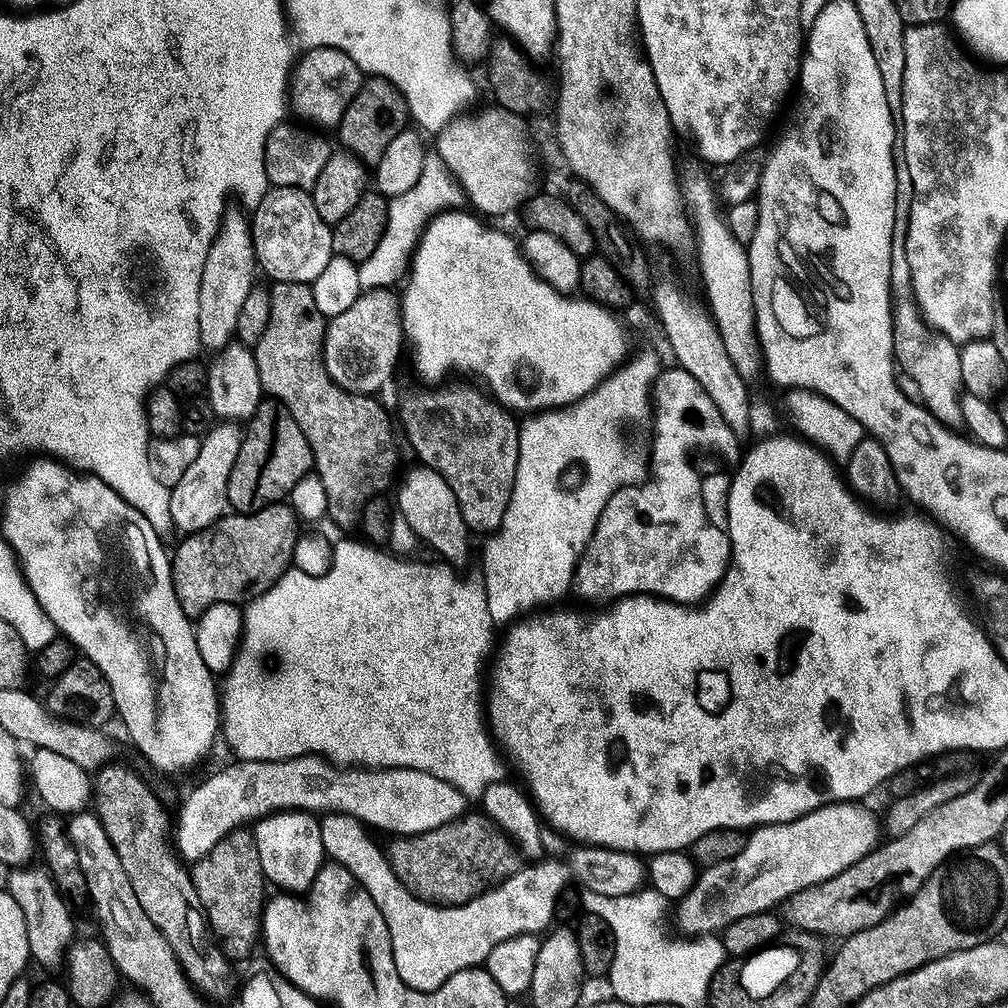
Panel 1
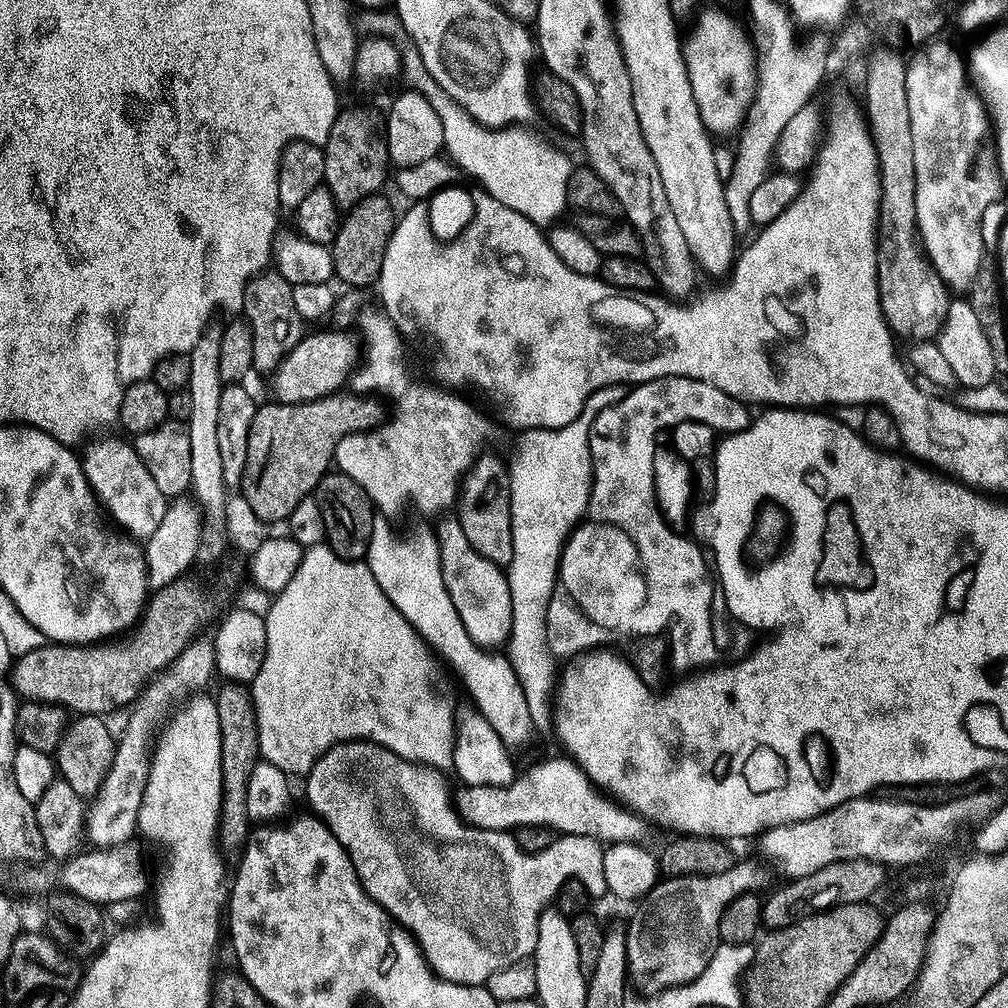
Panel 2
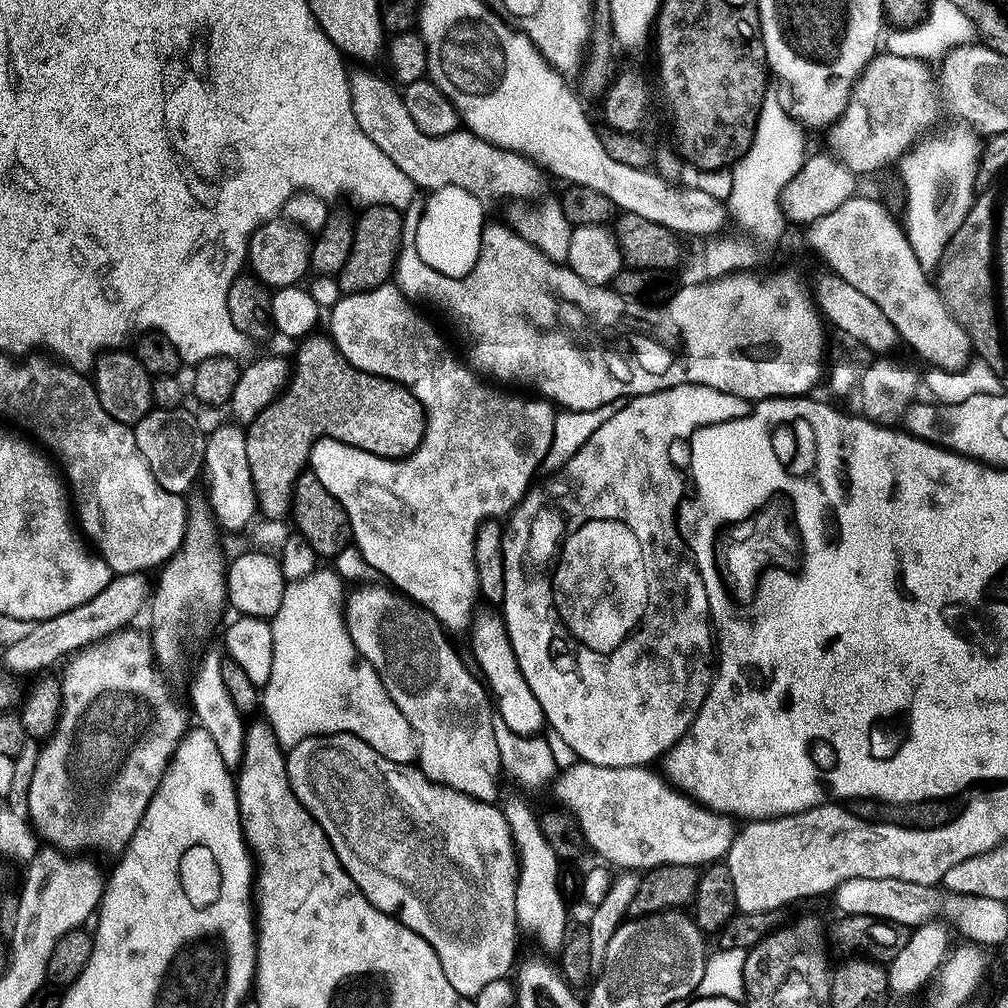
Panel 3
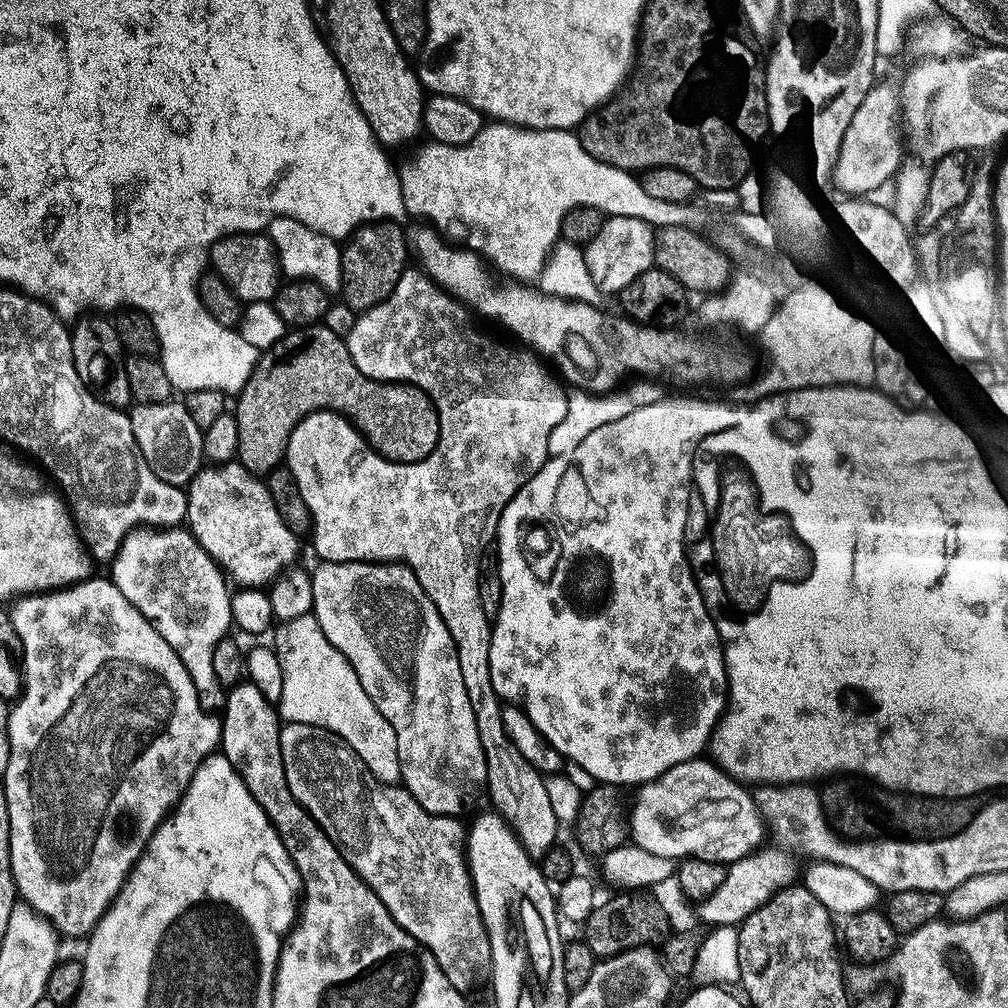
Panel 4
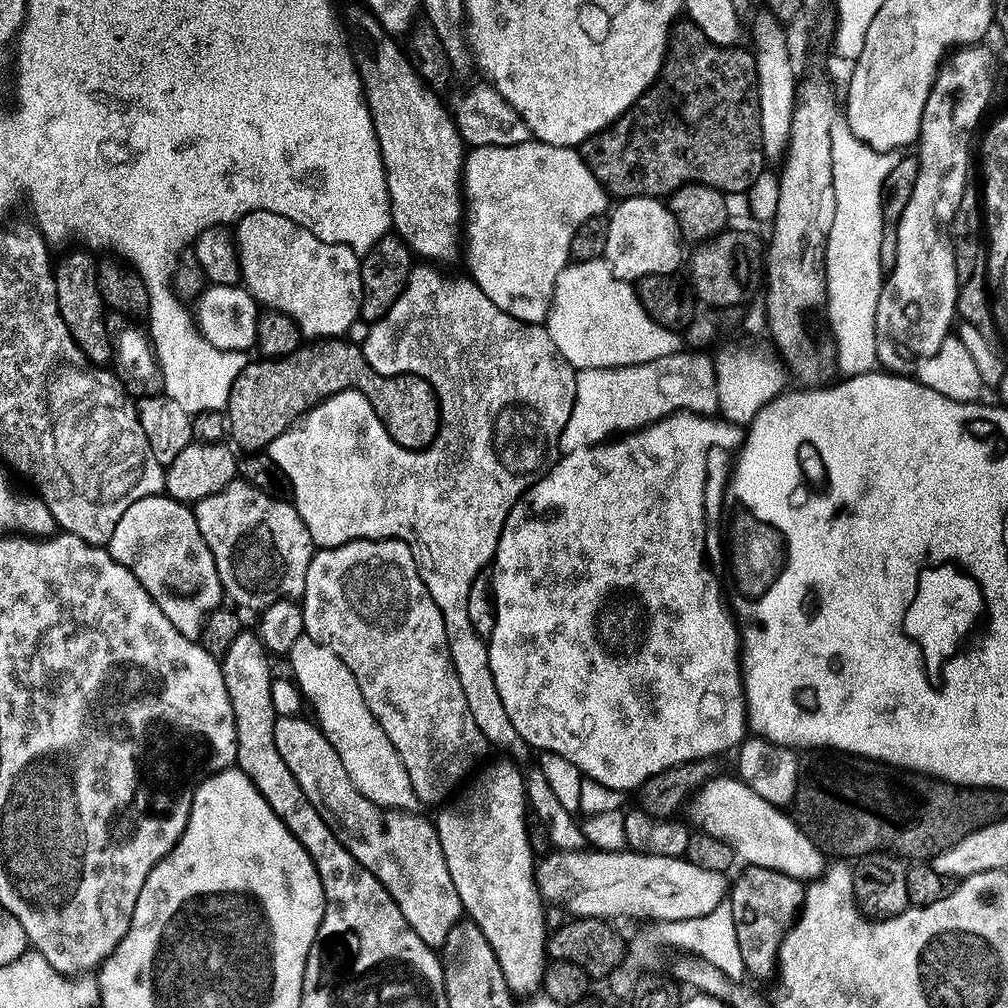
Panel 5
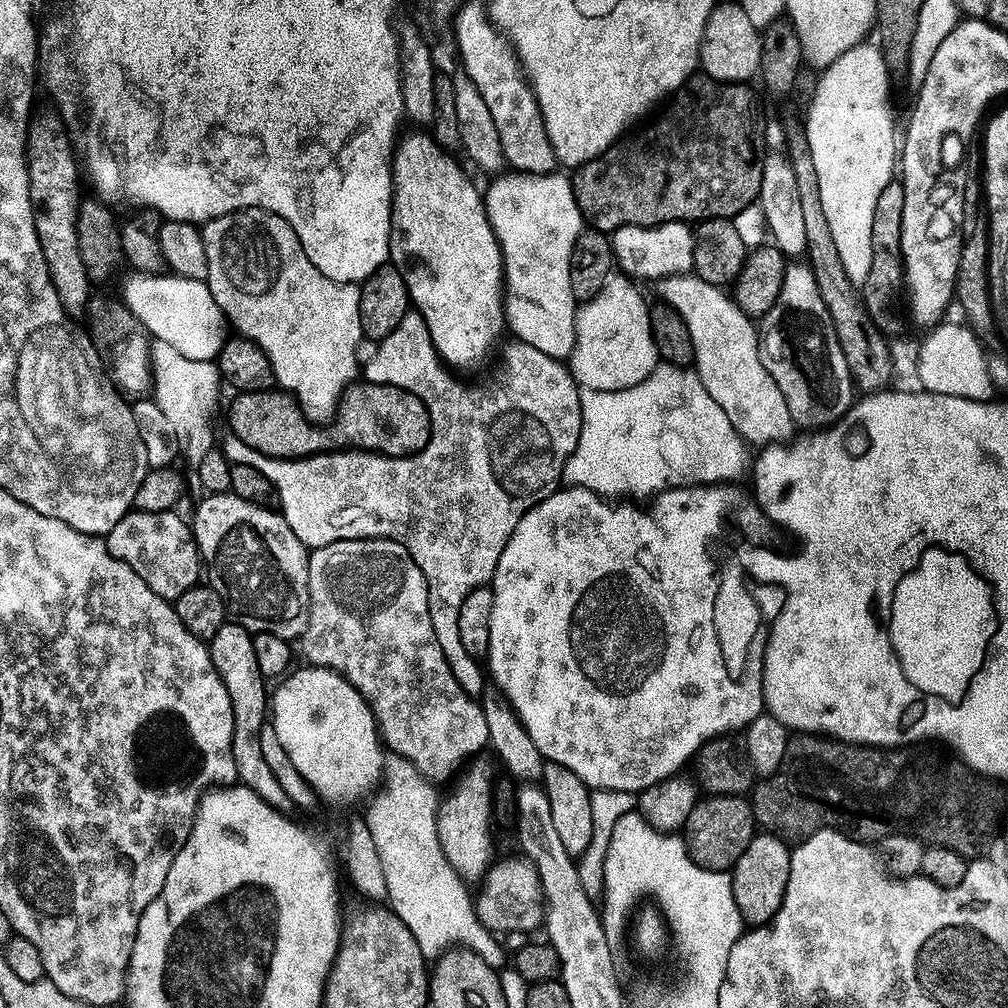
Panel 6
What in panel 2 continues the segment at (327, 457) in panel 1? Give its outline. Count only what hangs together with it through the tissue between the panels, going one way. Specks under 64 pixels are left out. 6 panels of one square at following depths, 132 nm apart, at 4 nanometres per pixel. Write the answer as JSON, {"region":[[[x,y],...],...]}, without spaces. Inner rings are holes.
{"region":[[[261,270],[249,280],[244,288],[242,305],[243,319],[248,321],[254,340],[253,369],[258,373],[271,374],[297,342],[306,335],[305,321],[301,320],[294,306],[291,284],[277,270]]]}

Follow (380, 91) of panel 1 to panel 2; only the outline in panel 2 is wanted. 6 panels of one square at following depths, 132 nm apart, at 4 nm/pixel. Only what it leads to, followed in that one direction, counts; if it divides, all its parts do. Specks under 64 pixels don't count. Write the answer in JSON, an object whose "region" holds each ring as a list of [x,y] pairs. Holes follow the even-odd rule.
{"region":[[[352,108],[349,112],[341,111],[337,115],[334,126],[328,135],[328,141],[322,145],[324,154],[324,179],[323,187],[330,190],[330,194],[334,198],[336,207],[341,210],[351,210],[356,205],[361,204],[367,196],[377,195],[381,191],[380,188],[384,183],[389,183],[390,172],[388,176],[388,168],[390,169],[390,161],[388,158],[388,139],[384,136],[384,124],[382,116],[376,112],[371,112],[368,108]]]}

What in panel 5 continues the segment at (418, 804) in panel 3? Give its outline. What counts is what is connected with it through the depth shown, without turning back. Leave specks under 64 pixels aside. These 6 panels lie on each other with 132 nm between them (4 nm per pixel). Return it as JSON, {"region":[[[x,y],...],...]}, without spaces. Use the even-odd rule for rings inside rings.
{"region":[[[280,714],[276,717],[274,742],[278,746],[278,754],[282,754],[282,762],[290,766],[290,774],[298,778],[298,786],[302,786],[306,798],[310,798],[314,810],[318,810],[326,826],[334,830],[342,846],[346,846],[346,850],[354,854],[356,861],[366,866],[366,870],[370,870],[370,874],[374,874],[374,878],[378,878],[378,882],[386,886],[394,902],[398,902],[398,910],[402,910],[406,922],[410,922],[414,934],[418,934],[418,938],[422,938],[422,942],[429,944],[432,949],[443,949],[446,936],[460,923],[465,911],[458,898],[454,878],[450,878],[450,870],[442,854],[435,823],[429,817],[427,820],[424,816],[415,816],[415,811],[380,808],[366,799],[354,786],[354,782],[350,782],[346,766],[342,766],[342,758],[324,736],[324,731],[311,719],[303,720],[302,717],[300,714]]]}

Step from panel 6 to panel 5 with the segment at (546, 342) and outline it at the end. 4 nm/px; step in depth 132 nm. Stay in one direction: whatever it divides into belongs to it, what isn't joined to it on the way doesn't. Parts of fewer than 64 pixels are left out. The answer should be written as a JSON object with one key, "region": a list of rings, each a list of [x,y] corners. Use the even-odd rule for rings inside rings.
{"region":[[[529,138],[525,144],[518,146],[490,146],[488,143],[481,143],[481,148],[476,148],[467,153],[464,158],[464,170],[462,173],[462,195],[466,205],[466,219],[462,224],[462,236],[466,243],[463,245],[462,252],[468,255],[467,275],[506,314],[518,318],[527,324],[543,325],[548,318],[548,312],[552,309],[552,295],[558,274],[568,267],[570,263],[570,238],[574,238],[574,230],[582,226],[592,216],[604,216],[610,208],[610,197],[604,191],[603,184],[594,178],[594,174],[588,168],[584,157],[580,155],[576,148],[563,148],[562,146],[550,146],[542,143],[541,140]]]}

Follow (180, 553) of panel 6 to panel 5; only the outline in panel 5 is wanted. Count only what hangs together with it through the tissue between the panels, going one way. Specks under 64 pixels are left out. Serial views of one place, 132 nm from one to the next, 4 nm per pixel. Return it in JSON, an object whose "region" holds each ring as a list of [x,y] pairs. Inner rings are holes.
{"region":[[[161,494],[134,502],[118,518],[106,547],[119,564],[142,582],[146,594],[183,636],[199,637],[204,619],[221,607],[224,588],[214,566],[214,554],[210,554],[210,546],[206,546],[206,538],[198,530],[195,511],[181,500]]]}

